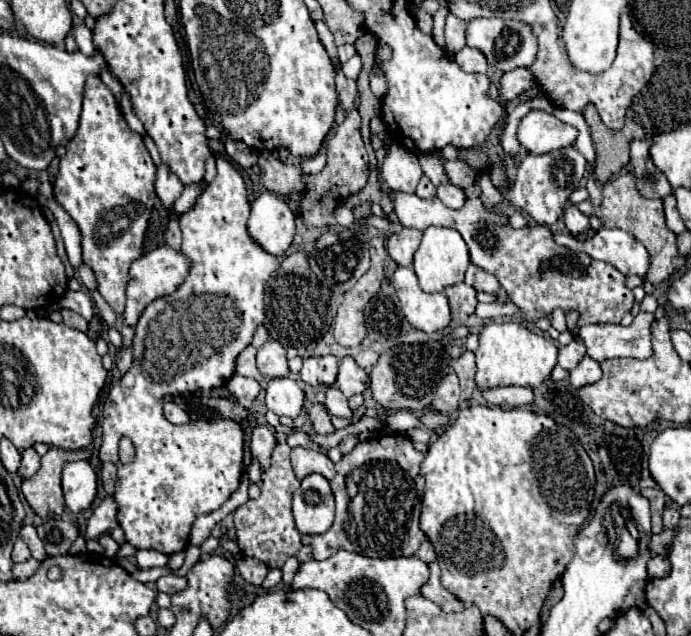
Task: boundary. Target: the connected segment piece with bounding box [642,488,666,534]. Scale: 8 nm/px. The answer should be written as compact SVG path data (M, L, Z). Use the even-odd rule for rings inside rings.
M642 488L642 496L646 496L652 506L652 534L660 534L664 530L662 510L664 510L666 494L660 488Z

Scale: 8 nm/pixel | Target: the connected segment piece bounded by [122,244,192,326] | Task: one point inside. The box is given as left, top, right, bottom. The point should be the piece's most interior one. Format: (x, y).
(158, 273)

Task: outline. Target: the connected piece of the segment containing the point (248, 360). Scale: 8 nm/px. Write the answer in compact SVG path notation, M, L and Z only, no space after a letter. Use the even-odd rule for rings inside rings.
M246 346L244 352L238 356L238 360L236 360L236 374L250 376L250 378L262 382L264 376L256 368L256 348L254 346Z

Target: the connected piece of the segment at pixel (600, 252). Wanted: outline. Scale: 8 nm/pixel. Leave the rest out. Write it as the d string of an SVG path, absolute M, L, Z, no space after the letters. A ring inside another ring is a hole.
M598 230L590 240L579 241L573 236L554 232L554 241L561 246L566 246L574 252L586 252L596 260L604 260L620 270L624 276L640 276L644 278L650 268L650 254L646 252L644 244L638 242L624 230Z

